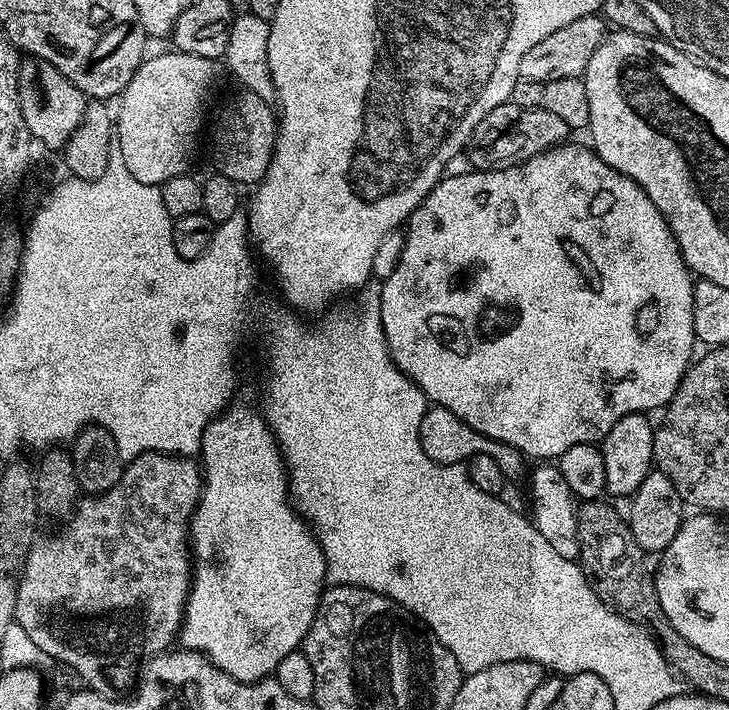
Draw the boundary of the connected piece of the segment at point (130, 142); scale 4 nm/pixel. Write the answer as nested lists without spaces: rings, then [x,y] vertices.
[[[167,50],[161,56],[149,55],[144,63],[140,65],[139,70],[134,74],[134,78],[130,78],[130,82],[126,86],[126,90],[121,92],[118,97],[120,103],[120,112],[114,116],[114,142],[122,150],[122,162],[126,162],[126,170],[130,170],[130,174],[134,174],[134,178],[138,178],[138,182],[146,182],[147,184],[162,185],[170,178],[185,175],[189,171],[188,163],[192,160],[192,151],[196,148],[196,139],[200,136],[200,127],[204,124],[204,99],[208,96],[208,91],[212,88],[212,83],[216,80],[217,61],[210,58],[202,58],[198,54],[186,54],[175,50]]]

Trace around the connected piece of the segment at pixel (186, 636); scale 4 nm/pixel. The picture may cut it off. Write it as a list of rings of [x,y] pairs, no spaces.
[[[235,406],[225,408],[215,420],[208,423],[198,456],[202,461],[202,491],[190,525],[190,555],[194,561],[194,571],[192,587],[188,590],[188,604],[184,608],[184,623],[180,626],[178,640],[179,643],[184,643],[181,645],[187,651],[203,652],[215,668],[230,674],[238,682],[254,684],[257,680],[271,677],[275,673],[278,662],[282,662],[286,654],[297,651],[303,645],[316,612],[320,609],[320,598],[326,591],[328,578],[326,558],[322,554],[316,537],[312,535],[311,527],[290,503],[288,470],[284,466],[284,456],[280,452],[280,447],[276,445],[276,439],[272,437],[272,431],[268,429],[263,415],[257,409],[255,412],[252,408],[235,408]]]

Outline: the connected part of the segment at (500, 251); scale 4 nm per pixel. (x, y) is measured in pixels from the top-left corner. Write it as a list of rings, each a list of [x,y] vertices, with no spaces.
[[[572,143],[557,144],[555,148],[550,148],[547,152],[525,160],[523,164],[515,164],[497,172],[473,170],[468,174],[462,174],[461,177],[444,176],[440,183],[430,190],[430,194],[422,201],[420,206],[415,208],[411,216],[408,217],[406,231],[404,232],[402,258],[398,260],[398,266],[394,268],[394,274],[390,274],[390,278],[386,278],[379,285],[380,301],[378,301],[378,307],[380,309],[380,321],[382,322],[384,337],[388,343],[388,349],[392,355],[392,361],[428,395],[429,401],[433,405],[450,410],[451,414],[456,414],[466,426],[472,427],[478,434],[488,436],[498,442],[508,443],[510,446],[516,447],[525,457],[531,458],[533,456],[536,462],[555,461],[562,454],[566,454],[566,450],[570,450],[570,446],[578,446],[579,444],[599,445],[604,436],[610,434],[610,426],[614,426],[614,422],[618,422],[618,418],[622,418],[626,414],[631,412],[652,414],[655,408],[657,410],[663,409],[674,398],[684,373],[688,370],[688,365],[693,363],[692,347],[697,347],[698,344],[694,334],[694,294],[692,293],[694,276],[693,273],[688,271],[686,262],[680,253],[676,236],[670,230],[666,218],[658,210],[658,206],[654,206],[654,202],[650,202],[650,198],[646,194],[646,190],[642,190],[642,186],[638,186],[618,170],[606,166],[606,162],[602,162],[602,158],[598,158],[598,154],[592,151],[591,147],[584,145],[583,148],[580,144]]]

